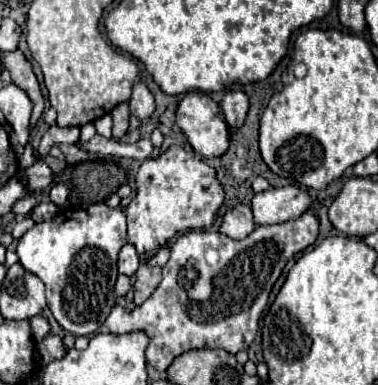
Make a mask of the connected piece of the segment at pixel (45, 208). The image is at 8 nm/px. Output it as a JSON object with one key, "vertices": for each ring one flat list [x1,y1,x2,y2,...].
{"vertices":[[41,202,41,204,37,204,37,206,33,208,33,212,31,212,31,216,33,216,35,222,49,220,49,218,53,218,55,214,57,214,57,206,55,206,53,202]]}

